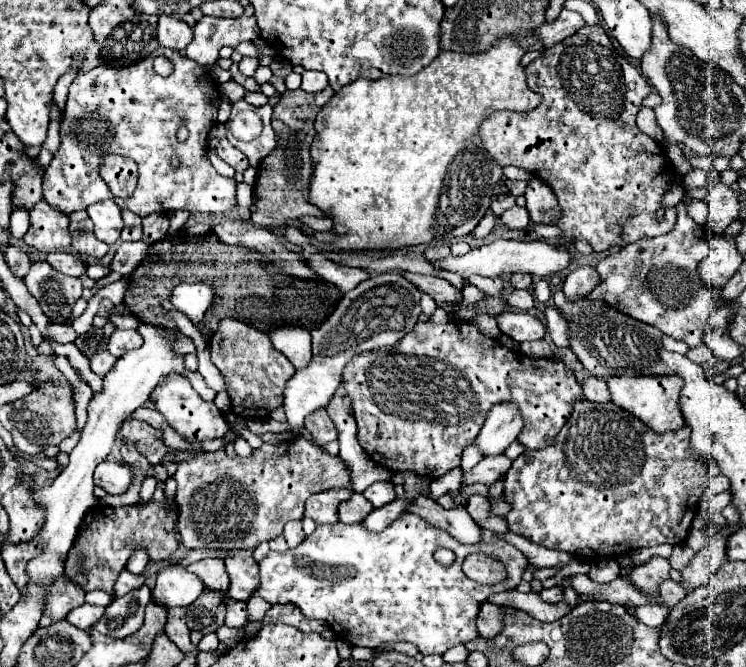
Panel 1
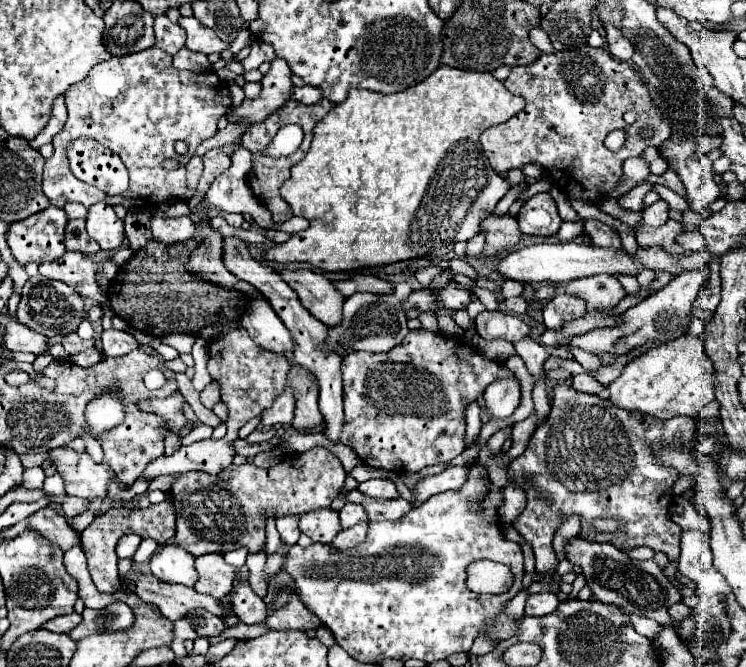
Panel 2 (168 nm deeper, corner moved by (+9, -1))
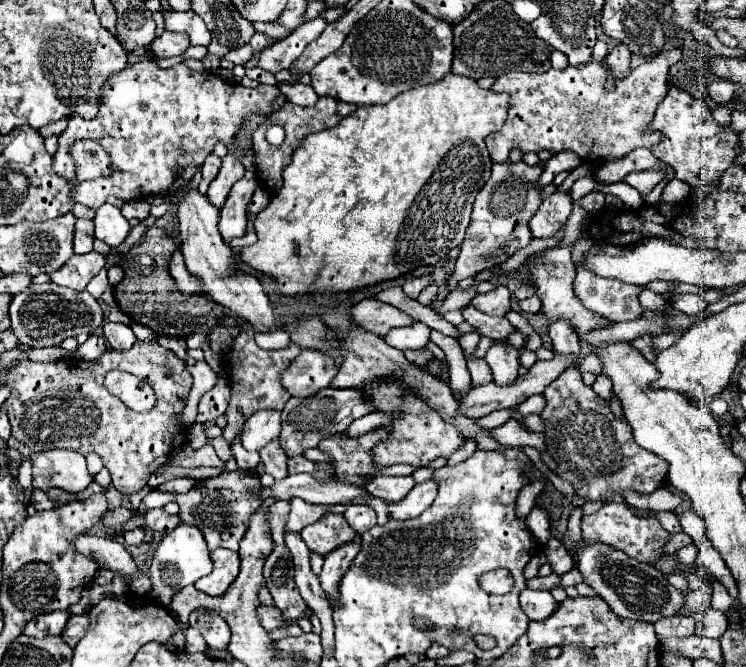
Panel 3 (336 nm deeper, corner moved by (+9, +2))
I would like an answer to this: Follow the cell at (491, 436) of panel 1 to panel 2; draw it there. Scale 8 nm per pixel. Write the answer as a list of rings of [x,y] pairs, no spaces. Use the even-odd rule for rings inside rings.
[[[500,378],[484,390],[484,400],[492,420],[506,418],[520,404],[520,382],[516,378]]]

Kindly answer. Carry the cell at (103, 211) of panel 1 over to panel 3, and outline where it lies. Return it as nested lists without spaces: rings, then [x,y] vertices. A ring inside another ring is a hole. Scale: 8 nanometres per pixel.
[[[104,203],[102,207],[96,209],[94,223],[96,223],[96,239],[108,243],[110,247],[118,247],[130,233],[126,217],[120,213],[118,207],[110,203]]]

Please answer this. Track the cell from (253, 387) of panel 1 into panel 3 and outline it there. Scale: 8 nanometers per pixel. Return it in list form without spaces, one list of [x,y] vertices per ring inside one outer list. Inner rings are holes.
[[[254,329],[242,331],[234,339],[232,349],[224,355],[226,363],[228,363],[230,387],[232,387],[232,399],[230,399],[230,405],[226,409],[228,425],[226,425],[224,435],[222,435],[228,445],[232,445],[234,437],[242,431],[246,419],[252,413],[256,413],[260,409],[278,409],[278,411],[282,411],[282,407],[290,399],[290,395],[282,387],[282,371],[286,371],[286,367],[296,359],[298,353],[300,353],[300,349],[298,349],[296,343],[290,343],[286,349],[280,349],[280,351],[264,351],[264,349],[260,349],[254,343]]]

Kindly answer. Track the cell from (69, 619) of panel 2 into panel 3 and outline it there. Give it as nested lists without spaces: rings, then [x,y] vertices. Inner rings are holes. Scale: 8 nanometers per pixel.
[[[52,611],[46,615],[40,615],[36,619],[32,619],[24,633],[32,635],[32,637],[48,637],[48,635],[62,635],[66,623],[70,619],[68,611]]]

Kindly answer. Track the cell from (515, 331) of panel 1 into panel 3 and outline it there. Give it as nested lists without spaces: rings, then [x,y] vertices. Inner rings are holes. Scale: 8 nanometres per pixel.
[[[464,307],[462,309],[466,323],[470,323],[472,327],[476,327],[480,331],[480,335],[486,335],[494,341],[504,341],[510,333],[514,333],[514,325],[506,319],[506,317],[494,317],[494,315],[486,315],[474,307]]]

